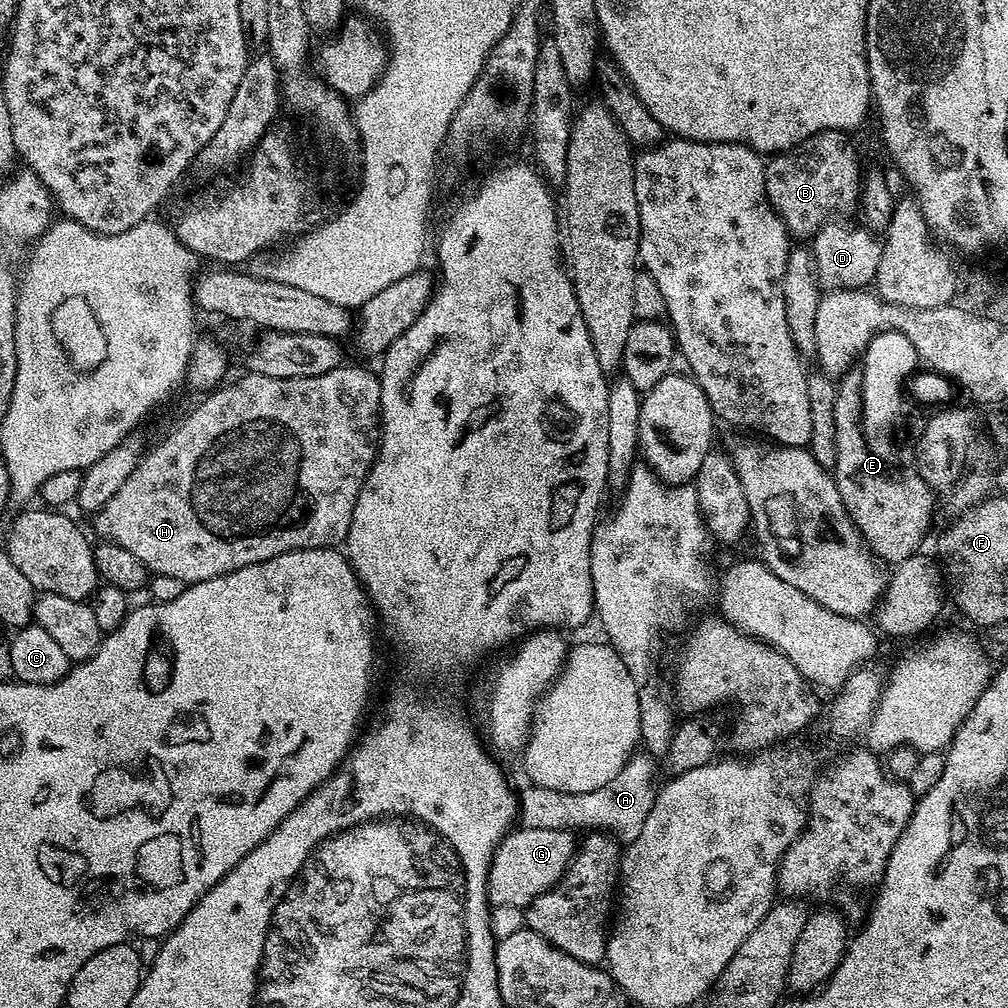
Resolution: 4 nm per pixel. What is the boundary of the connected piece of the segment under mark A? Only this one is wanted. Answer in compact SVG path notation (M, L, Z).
M646 752L633 753L633 756L631 757L631 759L628 760L626 766L624 766L622 770L618 772L618 775L616 778L612 778L610 782L608 782L605 786L599 787L598 790L587 791L586 794L566 794L565 792L562 792L562 791L546 790L544 787L538 787L533 784L527 785L528 788L524 789L523 792L521 790L520 799L518 802L518 816L520 819L521 827L526 828L526 829L534 829L534 830L571 831L573 829L572 824L586 823L586 824L592 824L588 826L597 826L600 828L608 827L611 831L614 831L617 833L624 831L628 827L630 827L629 829L634 830L640 827L642 822L646 820L646 815L649 814L650 810L653 808L653 802L656 800L657 789L656 789L656 785L654 786L654 774L656 772L656 766L654 763L656 763L655 759L649 753L646 753Z

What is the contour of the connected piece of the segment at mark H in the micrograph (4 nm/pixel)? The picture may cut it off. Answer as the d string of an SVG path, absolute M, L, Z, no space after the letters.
M341 366L330 370L330 374L318 374L314 378L266 378L255 374L244 374L241 380L236 380L233 384L225 383L223 386L217 387L215 391L208 396L157 448L152 447L140 458L140 464L134 470L134 474L130 474L130 478L126 478L126 482L122 482L122 486L118 490L118 494L114 494L114 498L110 498L110 502L106 502L106 506L102 506L94 513L96 520L96 532L98 537L105 541L117 544L121 548L128 550L133 554L138 562L144 564L149 573L156 576L169 576L171 580L180 580L185 586L189 584L197 584L203 580L210 578L218 578L230 574L234 570L242 570L242 566L254 566L258 562L266 562L270 558L274 558L283 552L293 552L294 550L306 550L307 548L336 548L343 545L348 539L348 531L350 530L350 522L354 514L354 506L358 502L358 494L362 490L364 480L368 476L368 471L372 469L372 464L376 460L376 454L380 451L380 437L382 435L382 421L380 418L380 381L375 371L367 372L364 368L348 368L349 366Z

